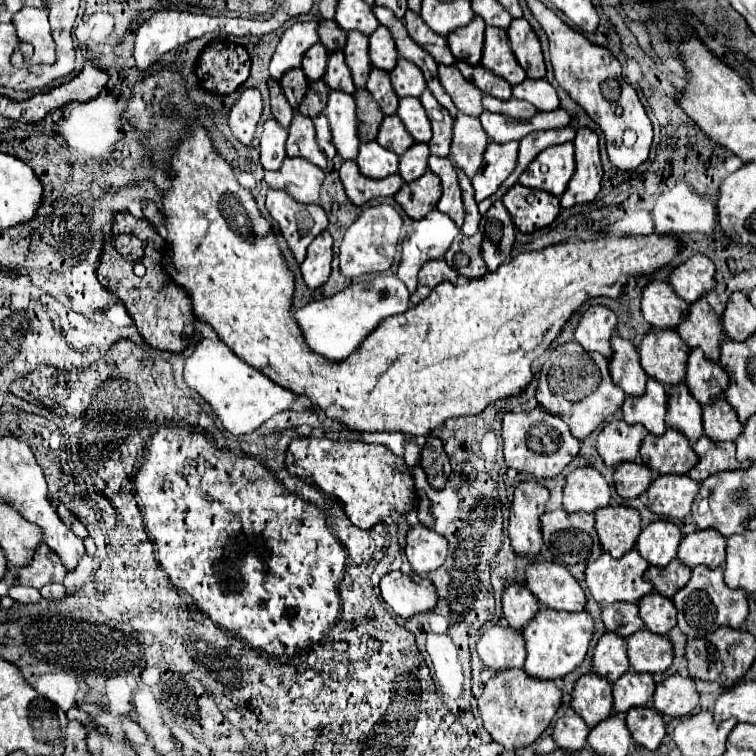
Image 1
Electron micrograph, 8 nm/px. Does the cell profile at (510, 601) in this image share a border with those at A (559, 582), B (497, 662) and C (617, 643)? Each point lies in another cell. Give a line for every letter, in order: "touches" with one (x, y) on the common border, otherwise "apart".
A: touches (532, 593)
B: touches (514, 628)
C: apart

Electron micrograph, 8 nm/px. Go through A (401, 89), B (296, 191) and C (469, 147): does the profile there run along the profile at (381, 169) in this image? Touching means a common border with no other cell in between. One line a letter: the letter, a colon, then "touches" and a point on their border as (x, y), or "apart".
A: apart
B: apart
C: apart

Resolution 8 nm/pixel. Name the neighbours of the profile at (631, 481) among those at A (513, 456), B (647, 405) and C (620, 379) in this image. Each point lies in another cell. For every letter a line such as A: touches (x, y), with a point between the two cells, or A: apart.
A: apart
B: apart
C: apart

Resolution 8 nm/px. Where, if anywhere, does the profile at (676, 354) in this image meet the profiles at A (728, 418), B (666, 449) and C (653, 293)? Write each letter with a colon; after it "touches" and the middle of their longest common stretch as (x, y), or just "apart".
A: apart
B: apart
C: touches (663, 328)

